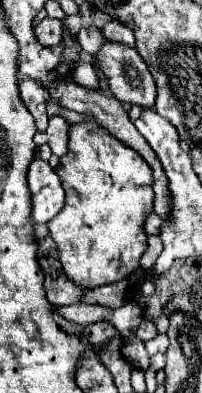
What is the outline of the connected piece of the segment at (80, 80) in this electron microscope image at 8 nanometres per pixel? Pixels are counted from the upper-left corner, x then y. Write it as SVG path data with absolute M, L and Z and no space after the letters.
M79 60L71 72L71 78L77 82L77 84L83 84L87 88L99 88L99 80L97 80L97 74L93 70L93 66L85 60Z

